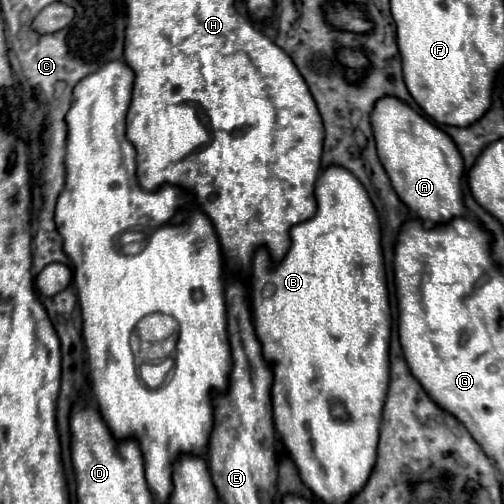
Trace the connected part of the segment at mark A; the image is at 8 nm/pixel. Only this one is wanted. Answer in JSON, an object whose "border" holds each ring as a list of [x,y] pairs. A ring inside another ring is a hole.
{"border":[[[389,96],[375,104],[371,124],[379,160],[385,166],[397,196],[413,210],[415,218],[425,228],[449,224],[453,218],[467,216],[461,192],[463,160],[453,140],[441,128],[419,116],[401,100]]]}

